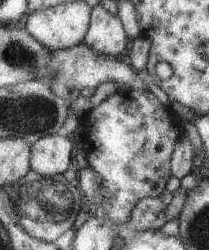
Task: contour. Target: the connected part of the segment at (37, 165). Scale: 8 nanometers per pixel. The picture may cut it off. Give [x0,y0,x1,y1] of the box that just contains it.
[31,134,76,183]

